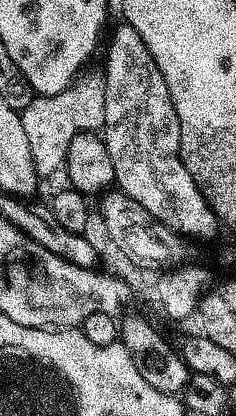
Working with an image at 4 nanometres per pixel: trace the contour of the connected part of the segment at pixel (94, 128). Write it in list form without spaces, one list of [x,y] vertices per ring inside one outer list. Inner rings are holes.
[[[79,78],[78,82],[60,95],[47,95],[35,98],[35,103],[27,111],[21,112],[24,121],[24,133],[28,133],[28,141],[32,145],[32,157],[38,170],[39,176],[54,175],[66,166],[66,154],[70,151],[72,141],[76,141],[78,135],[98,133],[106,126],[106,85],[101,78]]]

